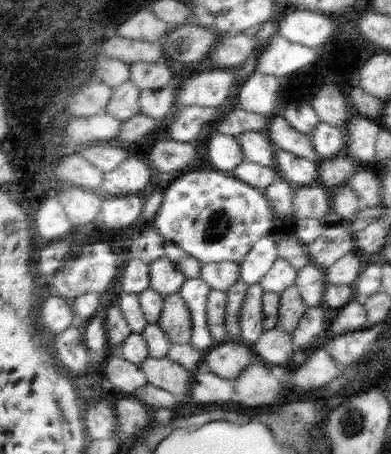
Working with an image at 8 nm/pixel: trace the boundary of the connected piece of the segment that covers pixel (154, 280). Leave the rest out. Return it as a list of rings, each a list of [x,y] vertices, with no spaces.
[[[164,255],[149,264],[149,278],[149,287],[166,296],[178,294],[186,277],[176,264]]]

